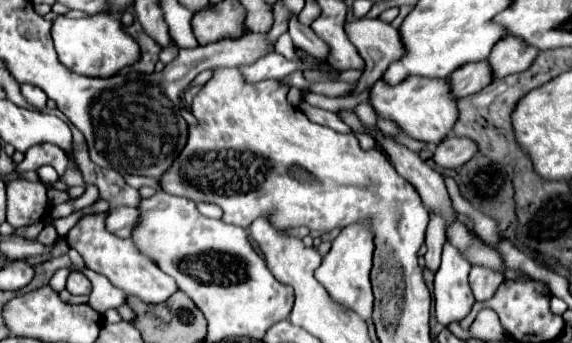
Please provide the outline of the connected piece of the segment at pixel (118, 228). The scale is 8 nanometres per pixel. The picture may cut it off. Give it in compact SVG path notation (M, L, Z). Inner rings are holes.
M111 208L105 218L105 228L115 236L129 238L135 218L137 218L135 208Z

